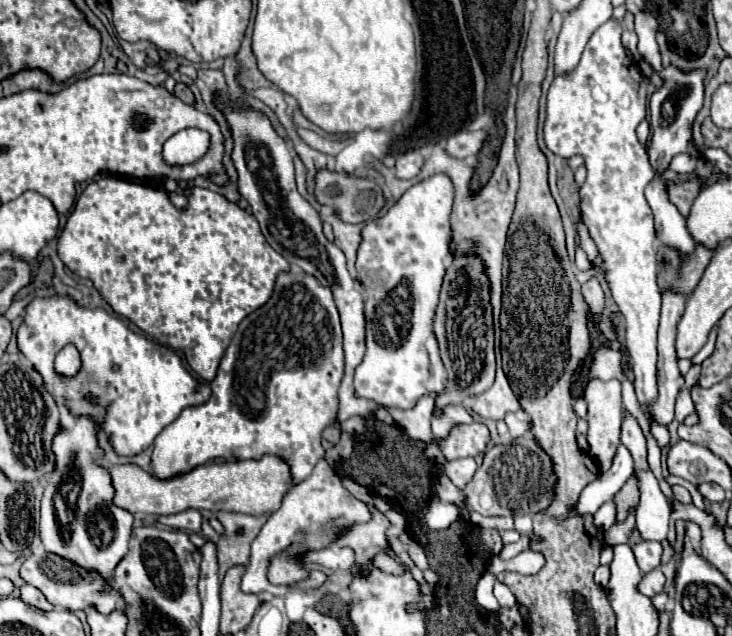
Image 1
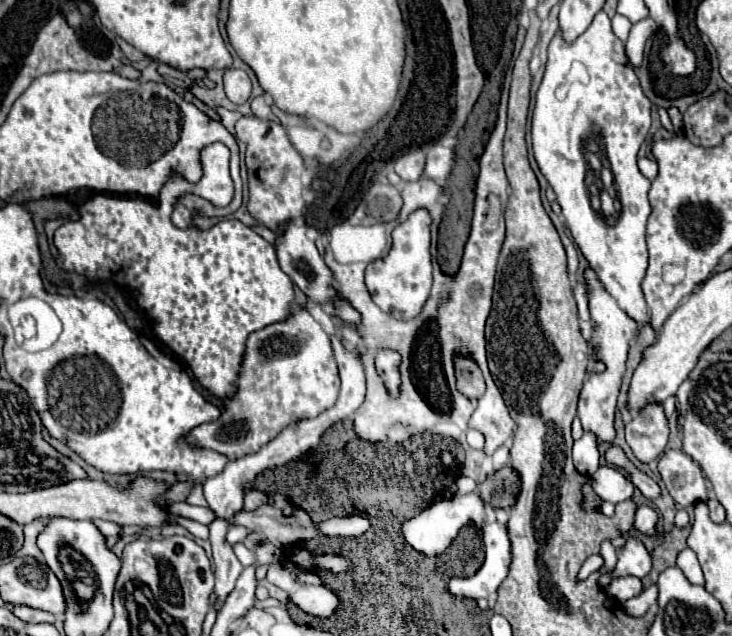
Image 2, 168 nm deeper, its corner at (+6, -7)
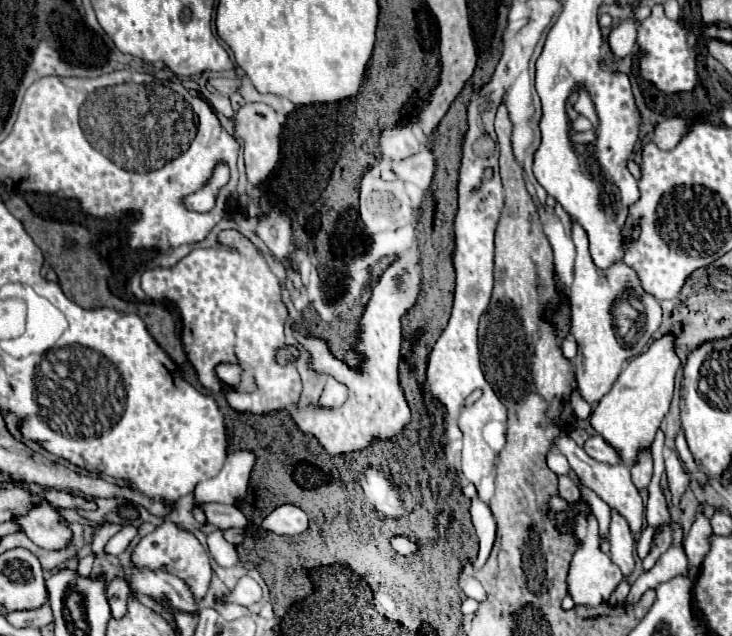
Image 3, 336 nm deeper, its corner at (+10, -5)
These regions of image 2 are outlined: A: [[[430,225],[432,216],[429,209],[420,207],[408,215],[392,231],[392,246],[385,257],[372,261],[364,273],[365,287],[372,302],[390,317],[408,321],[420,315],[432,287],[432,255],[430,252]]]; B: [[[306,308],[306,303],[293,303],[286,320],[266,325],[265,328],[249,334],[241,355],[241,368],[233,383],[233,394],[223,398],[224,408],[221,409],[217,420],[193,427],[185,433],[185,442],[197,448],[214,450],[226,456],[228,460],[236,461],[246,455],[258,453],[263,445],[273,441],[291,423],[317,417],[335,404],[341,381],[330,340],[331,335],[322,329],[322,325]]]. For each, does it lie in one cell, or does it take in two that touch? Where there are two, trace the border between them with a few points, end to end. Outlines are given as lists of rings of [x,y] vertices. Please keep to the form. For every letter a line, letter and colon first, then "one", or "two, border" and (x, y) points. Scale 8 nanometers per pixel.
A: one
B: one

